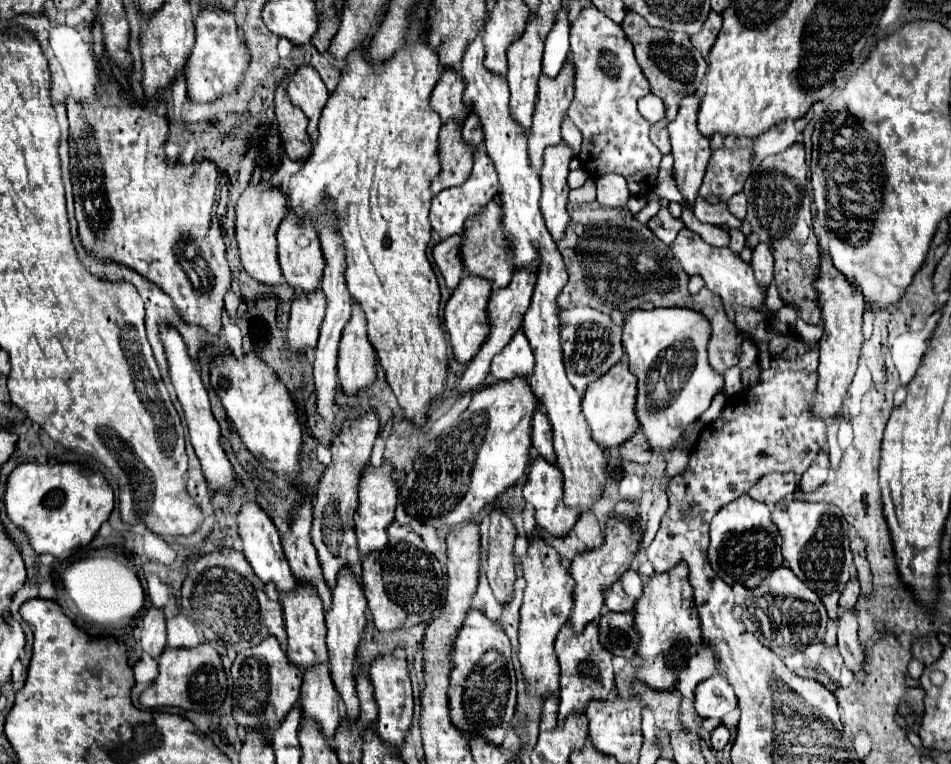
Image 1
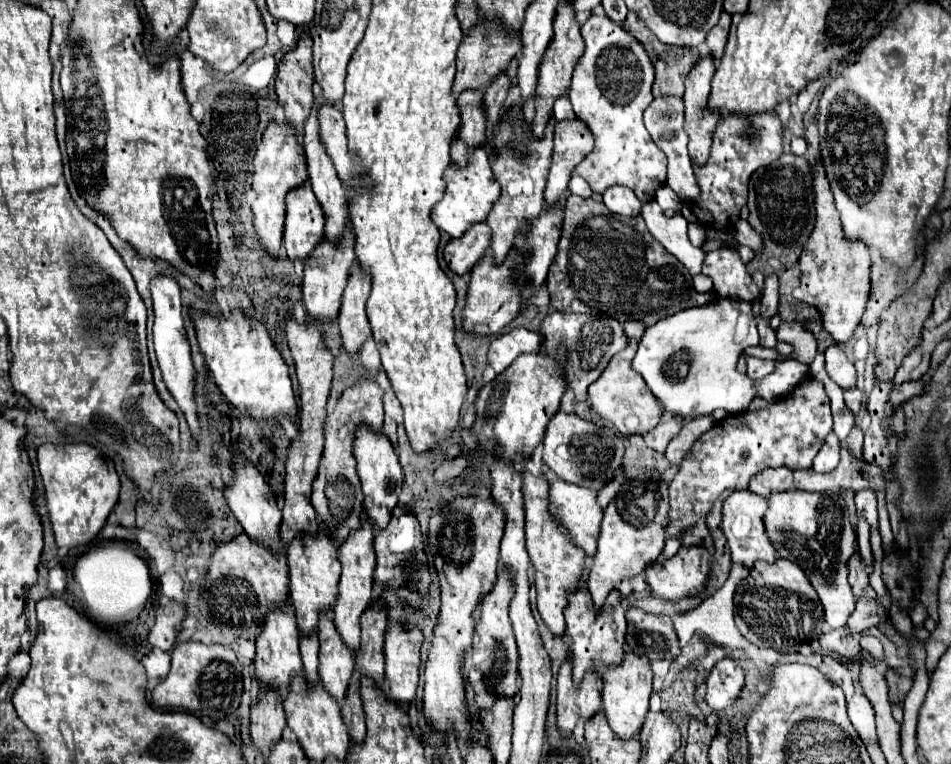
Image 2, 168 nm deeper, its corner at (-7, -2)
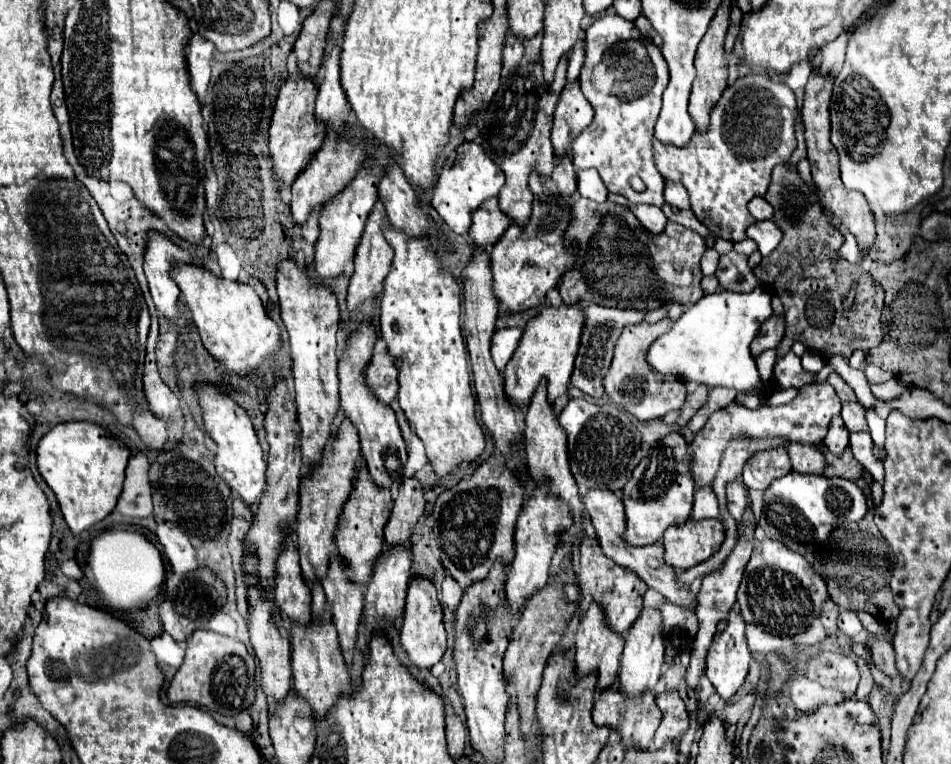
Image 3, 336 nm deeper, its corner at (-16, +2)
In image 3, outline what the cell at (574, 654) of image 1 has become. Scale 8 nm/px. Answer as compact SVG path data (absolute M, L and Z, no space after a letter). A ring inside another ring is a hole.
M588 536L584 538L584 542L580 542L580 558L578 558L576 574L578 574L582 596L588 596L596 600L598 604L602 604L610 628L614 628L614 632L624 636L642 610L642 598L648 586L640 582L640 578L632 574L632 570L624 570L622 566L616 566L616 562L604 558L604 552L600 550L600 544L596 542L596 538L588 538Z

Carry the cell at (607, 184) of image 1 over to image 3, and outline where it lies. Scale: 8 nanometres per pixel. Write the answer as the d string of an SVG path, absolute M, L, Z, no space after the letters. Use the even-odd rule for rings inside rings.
M628 204L630 212L640 220L640 224L650 230L650 234L662 234L666 226L666 216L660 208L650 204Z

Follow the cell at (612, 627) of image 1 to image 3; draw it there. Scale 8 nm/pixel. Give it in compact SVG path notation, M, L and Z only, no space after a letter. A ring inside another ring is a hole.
M664 602L660 606L664 618L664 642L666 656L676 658L684 652L690 652L692 642L698 632L698 618L692 610L684 610L672 602Z

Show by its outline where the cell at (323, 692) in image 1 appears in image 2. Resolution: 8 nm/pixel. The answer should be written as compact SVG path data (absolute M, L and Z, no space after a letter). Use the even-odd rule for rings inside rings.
M331 612L319 618L319 644L319 680L337 702L343 702L355 660L335 632Z

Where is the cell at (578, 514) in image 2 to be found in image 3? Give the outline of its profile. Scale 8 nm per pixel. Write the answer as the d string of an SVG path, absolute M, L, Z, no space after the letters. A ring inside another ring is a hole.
M590 490L584 496L584 506L590 512L598 542L608 558L612 558L616 564L636 572L650 588L656 588L668 602L672 602L672 604L692 604L694 602L694 596L690 594L690 586L680 588L676 582L676 570L672 570L672 566L664 566L664 550L658 544L656 546L628 546L628 542L624 542L624 504L614 492Z

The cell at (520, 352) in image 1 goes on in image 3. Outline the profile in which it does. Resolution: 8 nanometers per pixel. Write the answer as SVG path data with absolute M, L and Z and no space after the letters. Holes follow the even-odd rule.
M500 328L492 336L492 360L496 362L496 368L502 372L512 358L514 350L518 348L518 342L522 338L520 328Z

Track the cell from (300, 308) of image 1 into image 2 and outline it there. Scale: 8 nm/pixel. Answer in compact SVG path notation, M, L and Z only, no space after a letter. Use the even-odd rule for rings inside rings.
M347 230L347 234L343 236L343 244L339 248L331 246L331 242L321 242L315 248L315 252L311 252L311 256L307 258L305 276L303 276L303 284L301 284L301 294L303 294L307 314L313 322L325 324L325 322L333 322L339 316L341 296L343 296L345 286L347 286L349 270L355 262L353 242L355 242L355 236L353 236L351 230Z

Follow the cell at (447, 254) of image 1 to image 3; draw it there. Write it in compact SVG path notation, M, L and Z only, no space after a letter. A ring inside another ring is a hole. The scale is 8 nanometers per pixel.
M488 198L488 202L484 202L484 206L480 206L480 210L474 210L472 214L470 236L474 240L474 246L492 248L508 226L510 222L508 218L504 218L504 214L500 214L496 198Z

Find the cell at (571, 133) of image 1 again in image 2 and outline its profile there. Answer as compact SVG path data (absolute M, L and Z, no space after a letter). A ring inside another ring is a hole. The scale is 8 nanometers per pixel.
M561 96L557 102L555 102L555 108L553 108L553 114L555 114L555 120L575 120L575 112L571 108L571 102L567 96Z

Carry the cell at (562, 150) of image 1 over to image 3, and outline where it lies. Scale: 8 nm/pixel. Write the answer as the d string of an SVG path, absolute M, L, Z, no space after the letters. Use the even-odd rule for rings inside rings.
M578 80L566 82L566 88L560 92L556 110L554 110L554 128L552 144L556 156L570 154L572 140L592 122L594 110L584 98Z

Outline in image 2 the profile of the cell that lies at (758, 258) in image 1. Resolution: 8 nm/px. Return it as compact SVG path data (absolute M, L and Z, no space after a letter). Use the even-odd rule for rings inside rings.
M767 274L765 276L765 290L761 296L761 312L765 318L771 318L777 312L779 304L779 278L777 274Z

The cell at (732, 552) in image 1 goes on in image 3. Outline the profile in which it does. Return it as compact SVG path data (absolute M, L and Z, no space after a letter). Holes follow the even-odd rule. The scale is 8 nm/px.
M740 480L728 482L726 484L726 508L728 508L730 516L734 520L738 520L738 524L742 524L742 514L744 514L746 506L750 506L750 494L748 494L746 486Z

